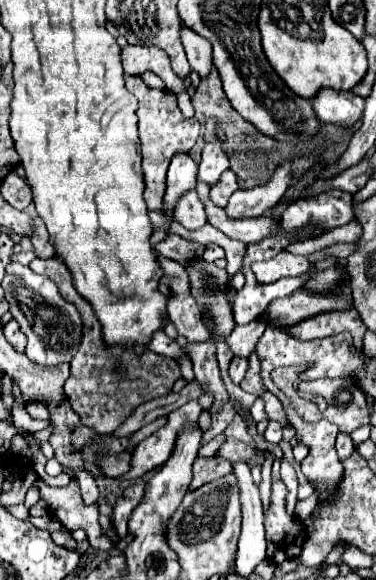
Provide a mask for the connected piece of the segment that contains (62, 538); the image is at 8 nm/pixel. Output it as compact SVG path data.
M62 526L58 532L54 532L52 534L52 540L56 542L56 544L64 544L66 548L72 548L72 546L76 546L76 540L72 540L72 536L70 536L70 532Z

